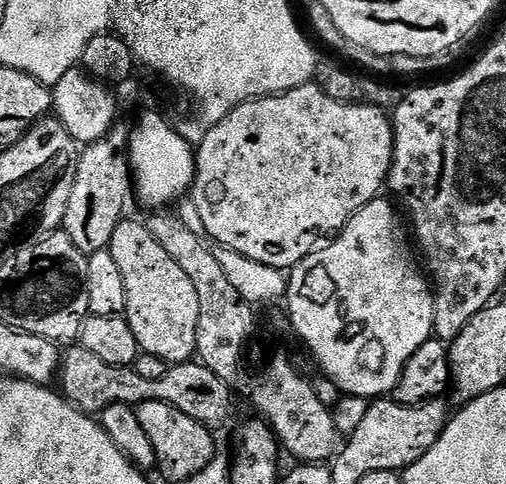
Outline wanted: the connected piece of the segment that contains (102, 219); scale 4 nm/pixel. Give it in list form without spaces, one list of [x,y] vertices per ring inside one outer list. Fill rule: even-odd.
[[[114,123],[102,140],[87,144],[78,153],[78,173],[72,186],[72,198],[68,198],[68,210],[64,210],[61,231],[72,238],[82,252],[105,252],[116,234],[116,226],[127,215],[126,203],[132,200],[132,173],[130,171],[130,129],[129,123]]]

